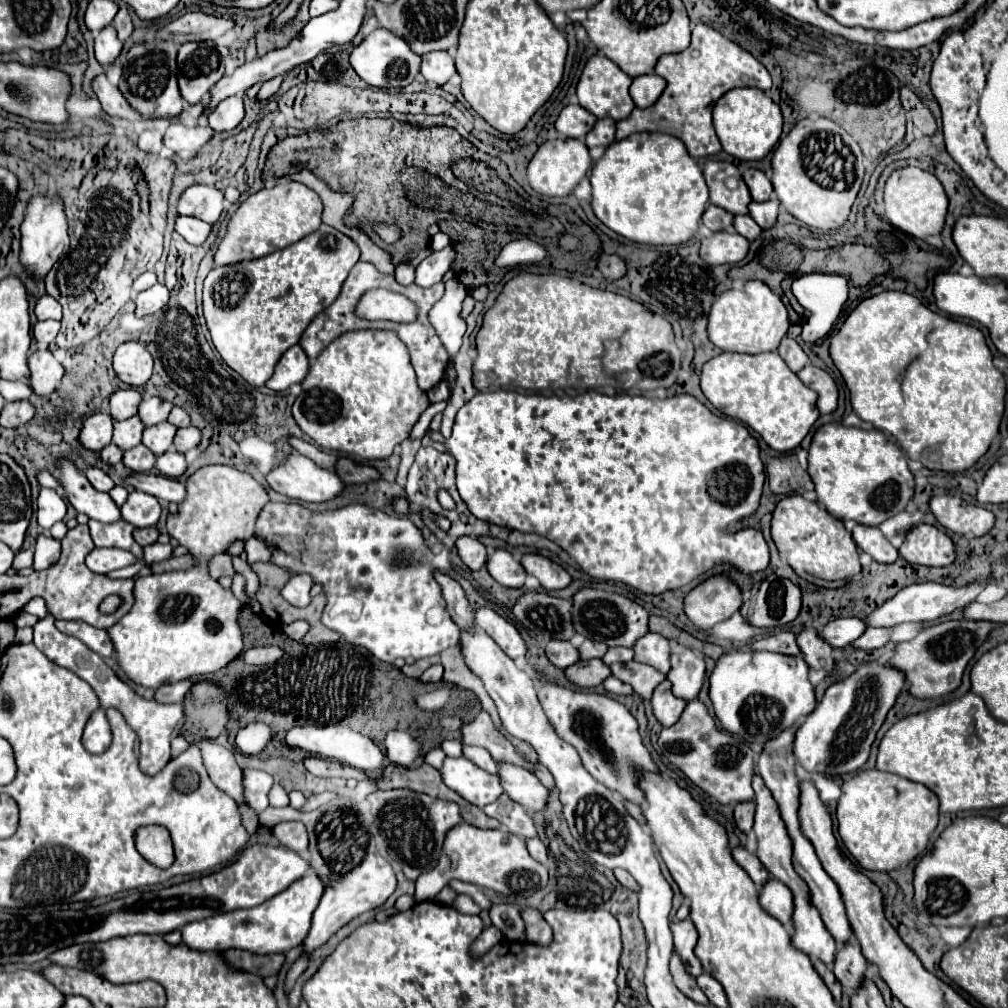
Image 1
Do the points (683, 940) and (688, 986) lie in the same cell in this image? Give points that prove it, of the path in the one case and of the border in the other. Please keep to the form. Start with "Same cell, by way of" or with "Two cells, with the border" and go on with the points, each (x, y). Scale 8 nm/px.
Two cells, with the border (673, 954), (680, 956), (680, 959), (683, 961), (683, 964), (687, 969), (687, 972), (692, 977), (696, 978)

